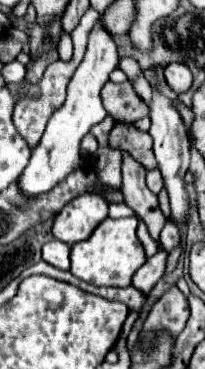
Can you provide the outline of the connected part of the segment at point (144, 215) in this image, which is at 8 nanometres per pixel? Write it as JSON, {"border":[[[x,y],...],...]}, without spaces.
{"border":[[[124,153],[122,177],[124,177],[124,183],[122,183],[124,203],[136,213],[136,217],[140,221],[146,223],[150,237],[158,243],[158,251],[164,251],[162,245],[160,245],[160,241],[158,241],[158,233],[160,233],[166,217],[158,209],[156,195],[144,183],[146,169],[142,169],[142,165],[138,165],[128,153]]]}

